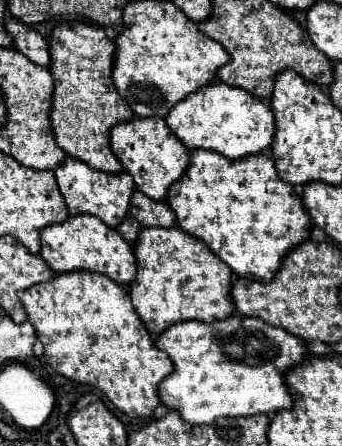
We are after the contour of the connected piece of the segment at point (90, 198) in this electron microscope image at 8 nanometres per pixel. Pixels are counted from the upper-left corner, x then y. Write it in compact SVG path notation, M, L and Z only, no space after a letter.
M66 157L64 163L54 171L60 191L66 199L68 211L70 215L96 215L98 219L102 219L108 227L118 227L124 217L128 215L130 209L130 197L134 193L134 181L132 175L122 171L118 175L110 175L104 171L96 171L90 169L86 163L74 159L74 157Z

